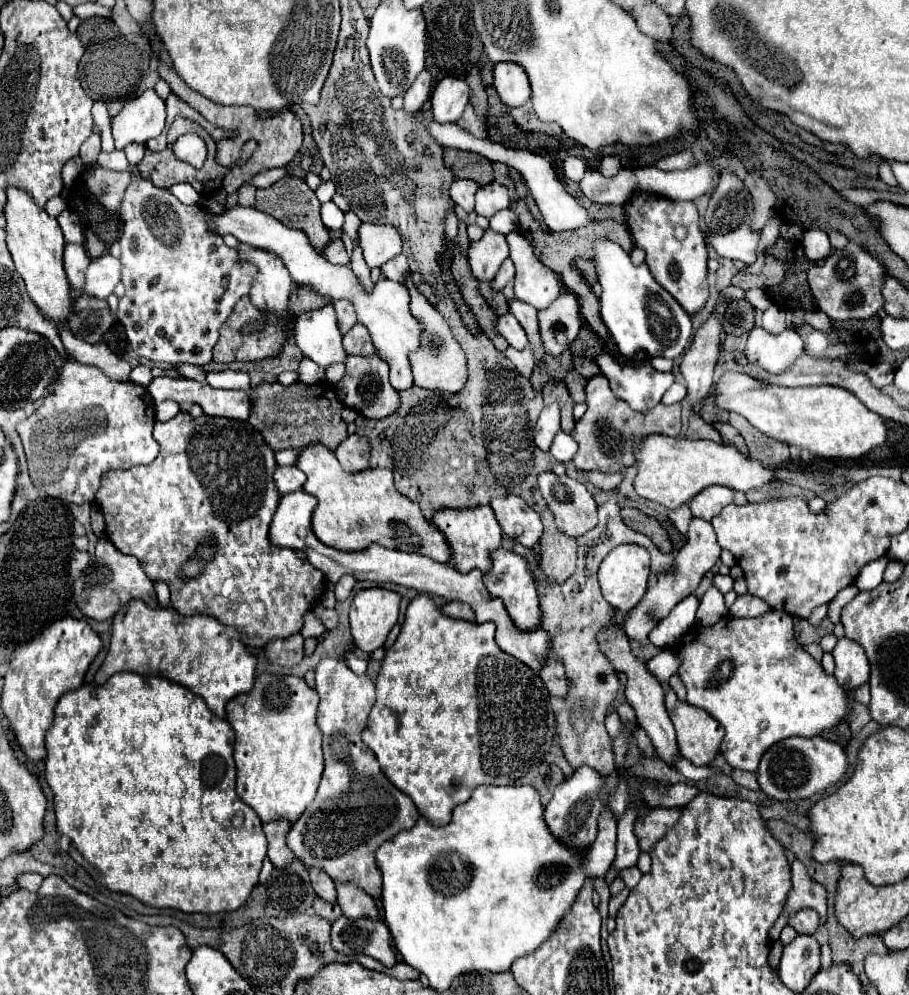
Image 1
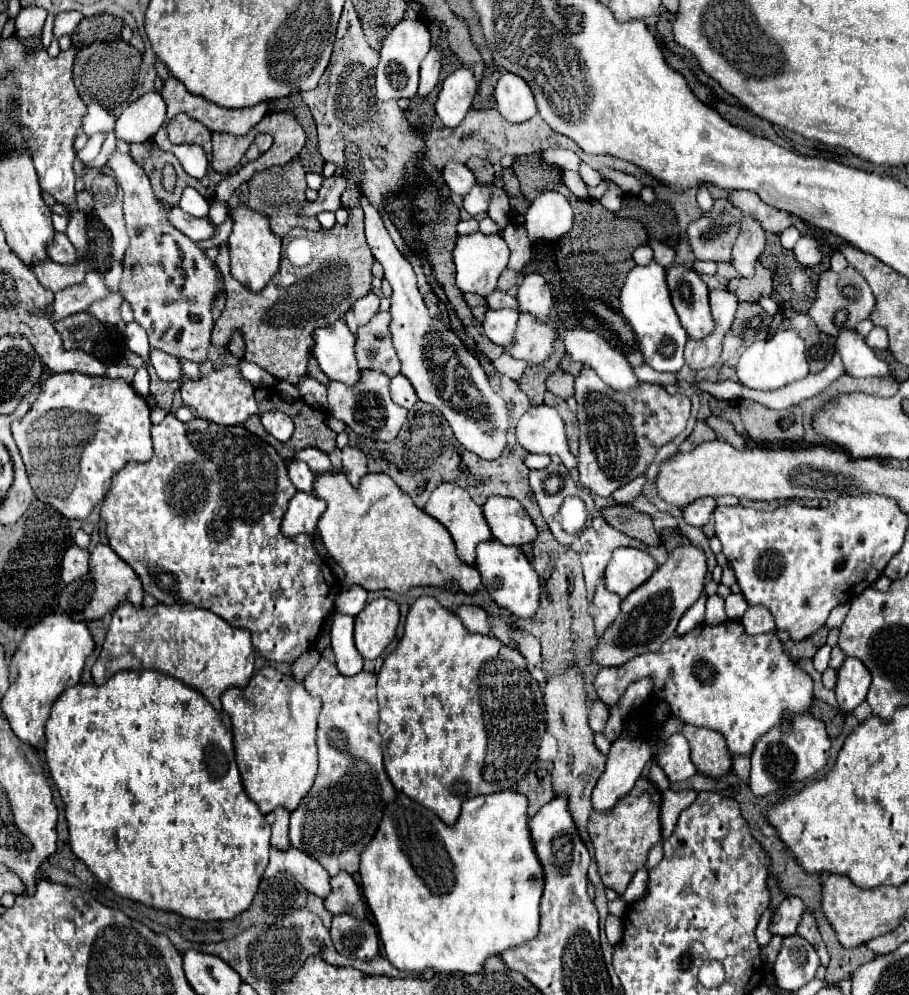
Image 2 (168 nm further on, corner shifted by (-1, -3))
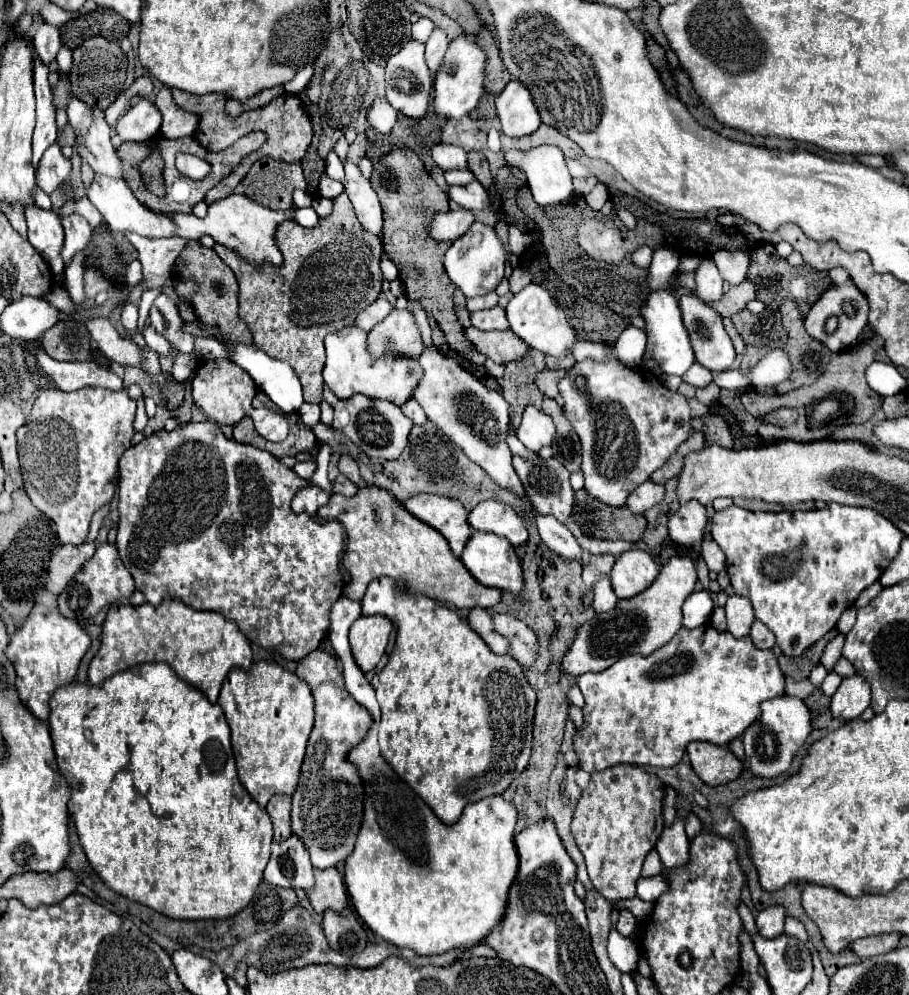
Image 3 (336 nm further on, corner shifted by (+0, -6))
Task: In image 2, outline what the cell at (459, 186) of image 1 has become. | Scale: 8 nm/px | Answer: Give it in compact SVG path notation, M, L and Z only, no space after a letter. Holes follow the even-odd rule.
M451 161L451 163L445 165L445 169L443 169L443 179L445 179L447 187L449 187L455 195L459 195L459 197L465 197L465 195L471 191L471 187L477 183L475 177L473 177L473 173L471 173L465 165L459 165L459 163L455 163L455 161Z

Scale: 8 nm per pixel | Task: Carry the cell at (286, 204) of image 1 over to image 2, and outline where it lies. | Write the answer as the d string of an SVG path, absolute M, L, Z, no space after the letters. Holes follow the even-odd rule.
M293 159L291 163L287 163L285 167L271 167L267 171L255 173L249 179L249 199L247 205L259 213L263 213L269 219L271 231L279 237L285 237L289 233L289 229L293 227L303 227L303 229L311 229L311 231L321 231L323 227L319 225L317 217L303 217L299 213L299 209L303 207L303 203L307 201L305 197L307 191L307 183L305 183L305 171L299 163L299 159Z

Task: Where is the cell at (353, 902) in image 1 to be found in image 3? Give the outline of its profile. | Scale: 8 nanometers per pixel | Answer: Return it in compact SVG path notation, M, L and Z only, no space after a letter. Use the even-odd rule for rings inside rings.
M336 868L314 870L314 878L316 878L314 888L306 892L312 908L318 914L322 914L326 908L332 908L336 912L342 910L346 906L346 888L338 870Z

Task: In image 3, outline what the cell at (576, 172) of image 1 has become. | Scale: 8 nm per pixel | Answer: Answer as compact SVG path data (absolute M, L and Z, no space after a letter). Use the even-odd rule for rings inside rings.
M602 182L596 184L596 188L586 196L586 202L588 202L588 206L592 210L602 210L606 200L608 200L608 190L606 190L606 186Z

